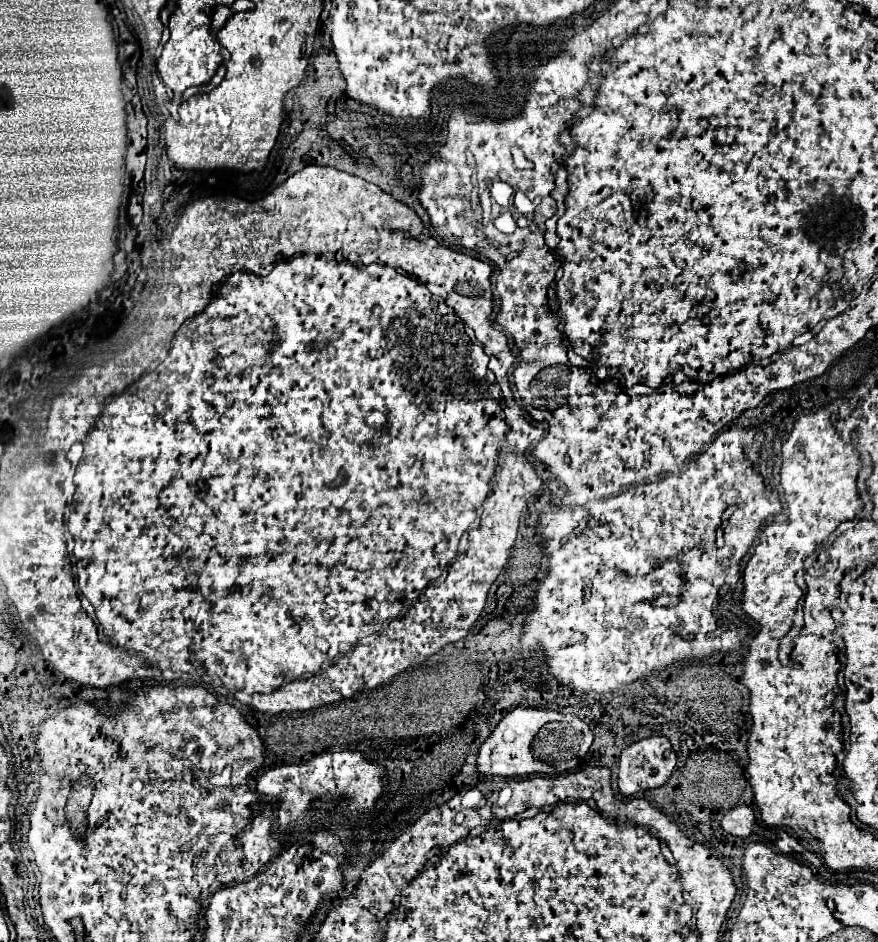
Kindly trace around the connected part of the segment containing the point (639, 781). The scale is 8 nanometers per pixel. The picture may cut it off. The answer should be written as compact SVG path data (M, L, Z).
M651 736L627 746L619 756L621 794L631 796L639 790L663 786L675 764L675 750L665 736Z

